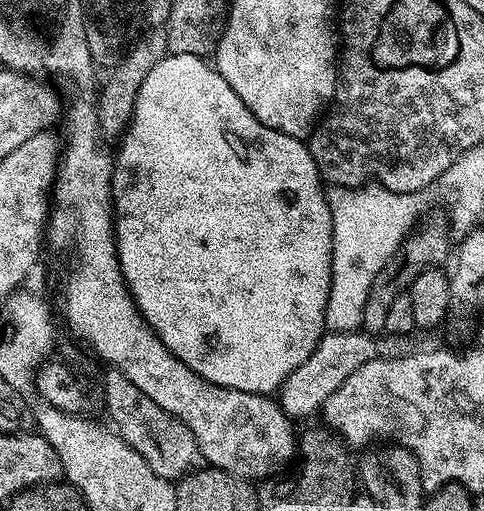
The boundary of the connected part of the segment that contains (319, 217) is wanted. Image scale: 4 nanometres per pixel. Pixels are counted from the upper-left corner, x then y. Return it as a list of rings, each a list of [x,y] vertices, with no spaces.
[[[169,53],[159,63],[155,63],[155,67],[151,67],[151,75],[147,75],[147,79],[143,79],[143,87],[139,87],[139,95],[135,99],[135,111],[132,119],[129,120],[128,129],[123,134],[123,140],[120,142],[120,145],[122,144],[121,150],[115,153],[113,166],[113,212],[115,214],[113,231],[117,242],[117,262],[121,265],[121,273],[125,276],[125,286],[129,288],[129,294],[132,295],[137,309],[145,316],[145,321],[155,330],[157,338],[169,348],[169,352],[177,356],[184,365],[191,367],[191,371],[195,371],[204,381],[210,381],[224,389],[273,395],[280,390],[287,377],[315,351],[316,345],[320,343],[320,339],[327,329],[325,312],[333,292],[333,228],[331,227],[331,211],[325,198],[327,189],[322,182],[321,173],[317,170],[317,164],[311,155],[308,144],[300,137],[283,135],[283,131],[275,131],[271,127],[259,123],[259,119],[255,119],[255,115],[251,115],[251,111],[245,106],[243,99],[239,99],[239,95],[235,95],[235,91],[231,91],[227,79],[223,79],[223,75],[218,73],[212,64],[208,65],[209,63],[204,57]]]

